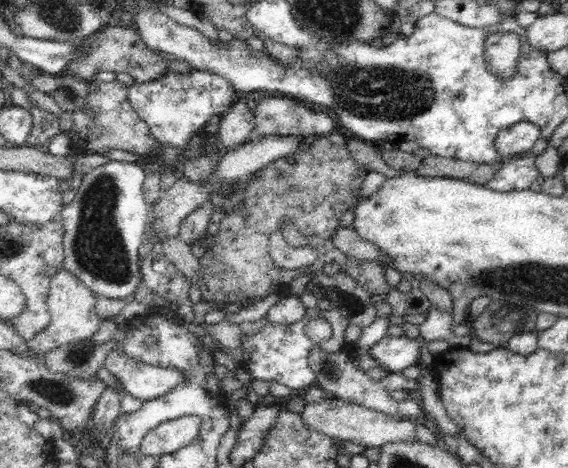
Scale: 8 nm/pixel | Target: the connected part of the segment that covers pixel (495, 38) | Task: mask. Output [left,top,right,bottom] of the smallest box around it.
[485,33,521,78]

